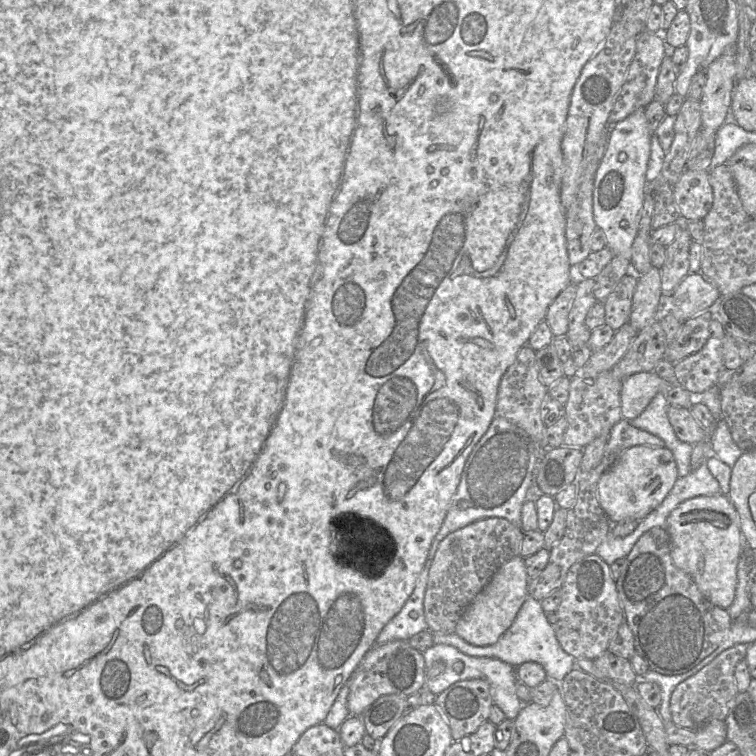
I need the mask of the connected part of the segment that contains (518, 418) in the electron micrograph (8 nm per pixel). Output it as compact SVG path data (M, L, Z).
M524 345L501 377L497 393L496 415L520 427L536 445L543 446L546 426L541 419L541 406L547 396L548 388L540 380L535 351L529 345Z

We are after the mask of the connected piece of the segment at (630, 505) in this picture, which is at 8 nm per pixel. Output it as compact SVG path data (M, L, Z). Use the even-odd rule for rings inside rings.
M633 446L626 449L600 476L597 484L598 501L611 524L622 520L641 521L662 503L677 478L675 459L668 448Z

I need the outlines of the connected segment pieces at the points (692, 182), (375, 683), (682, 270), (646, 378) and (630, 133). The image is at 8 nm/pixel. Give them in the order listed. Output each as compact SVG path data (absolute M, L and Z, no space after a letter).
M685 169L673 186L673 197L683 221L703 220L713 204L709 172Z
M394 640L375 645L368 651L346 683L349 687L350 716L362 716L379 697L398 694L408 697L425 687L426 667L423 654L410 646L407 640Z
M680 228L675 239L665 247L666 258L660 270L661 291L671 295L689 273L689 249L692 238L686 228Z
M654 371L638 372L628 376L621 384L621 415L628 421L639 416L659 392L673 386Z
M638 109L609 127L608 142L597 168L593 185L593 218L606 237L606 247L614 256L628 260L638 233L640 211L646 194L646 170L650 157L651 131L644 113Z

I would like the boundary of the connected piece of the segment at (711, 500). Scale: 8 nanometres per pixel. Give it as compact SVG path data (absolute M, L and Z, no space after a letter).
M698 496L684 501L670 513L665 528L670 537L670 557L673 564L694 580L700 592L712 604L727 610L735 599L737 566L741 556L739 518L728 496Z

